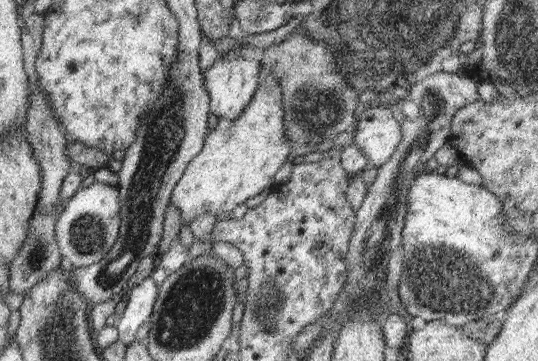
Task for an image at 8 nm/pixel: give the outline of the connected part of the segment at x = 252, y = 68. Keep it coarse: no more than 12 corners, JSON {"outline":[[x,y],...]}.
{"outline":[[239,49],[204,70],[209,112],[238,118],[258,88],[261,62]]}

